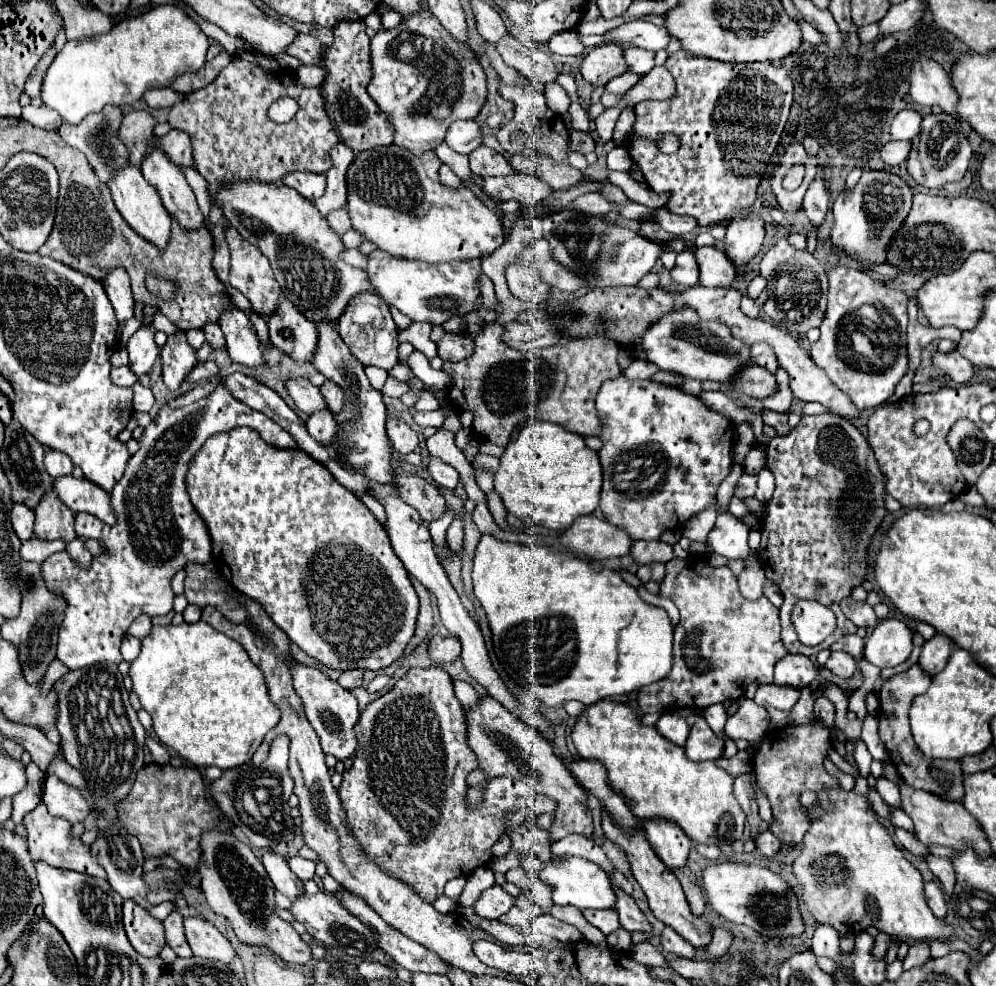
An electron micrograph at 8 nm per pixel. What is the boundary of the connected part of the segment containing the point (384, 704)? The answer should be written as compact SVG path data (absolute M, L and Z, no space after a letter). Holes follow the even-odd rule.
M432 664L428 668L412 668L388 694L374 700L360 714L354 728L358 736L358 752L352 768L342 774L342 810L346 812L346 824L352 834L356 834L362 850L378 850L378 856L372 860L380 866L380 870L404 884L410 884L414 892L430 904L444 894L444 884L448 880L458 874L468 876L478 866L490 862L490 848L506 828L506 814L520 806L526 808L528 800L534 800L534 792L528 784L514 778L494 778L486 788L484 804L480 808L466 806L466 776L478 768L478 762L476 754L468 750L464 716L466 708L454 696L452 678L442 666ZM382 800L392 800L392 810L386 808ZM396 816L404 816L404 828Z

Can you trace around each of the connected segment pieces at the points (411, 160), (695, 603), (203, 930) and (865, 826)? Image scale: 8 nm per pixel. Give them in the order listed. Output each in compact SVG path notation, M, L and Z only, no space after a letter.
M396 144L360 152L346 174L348 180L346 210L352 218L352 226L358 232L362 232L366 240L374 242L378 248L390 252L396 258L422 260L422 262L454 262L472 258L482 260L490 256L496 248L500 248L506 242L502 220L470 188L460 186L458 190L454 190L442 184L438 170L440 160L436 152L424 152L422 156L414 156Z
M690 554L688 558L672 558L666 566L666 578L660 584L660 596L674 600L680 610L680 624L674 630L674 662L672 672L656 682L648 684L638 692L638 704L644 714L666 712L672 708L706 708L724 700L736 700L742 696L748 684L770 684L774 664L788 654L780 640L780 620L778 608L770 604L766 596L760 600L744 600L738 590L736 576L728 566L710 566L700 554Z
M184 918L184 928L194 956L214 958L232 966L236 952L230 946L228 938L224 938L224 934L214 924L202 918Z
M822 790L820 804L810 808L812 824L808 836L804 836L804 850L794 862L794 874L804 886L802 900L814 918L820 924L828 924L836 928L840 934L858 934L868 926L874 926L880 932L890 936L910 940L910 942L950 942L956 938L952 926L938 920L924 896L924 882L920 872L902 856L902 852L894 846L888 830L876 820L876 814L868 808L864 796L854 790L846 792L838 790Z

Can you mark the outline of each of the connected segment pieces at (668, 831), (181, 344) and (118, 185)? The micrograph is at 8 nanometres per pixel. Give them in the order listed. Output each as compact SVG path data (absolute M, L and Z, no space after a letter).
M642 820L646 838L656 852L656 856L666 866L684 866L692 840L672 824L672 820Z
M178 332L168 336L168 342L160 352L162 352L162 364L164 364L164 370L162 370L164 384L166 388L176 390L180 388L184 378L192 372L192 368L198 364L196 350L186 342L184 332Z
M126 164L124 168L118 170L116 178L108 184L114 204L118 208L118 212L122 214L122 218L130 224L130 228L134 228L134 232L138 232L142 238L148 238L156 248L166 248L168 240L170 240L170 230L172 230L172 218L166 212L166 208L162 206L162 200L156 192L156 188L152 188L152 184L148 184L142 176L142 172L132 166Z

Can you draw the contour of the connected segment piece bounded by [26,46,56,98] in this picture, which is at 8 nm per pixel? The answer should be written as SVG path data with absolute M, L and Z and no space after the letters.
M52 46L52 48L48 48L48 52L44 52L44 56L40 58L40 62L38 62L36 68L32 70L32 76L28 76L28 80L26 80L26 94L28 94L30 98L40 96L42 76L44 76L44 72L46 72L46 68L50 66L50 62L54 60L54 56L56 56L56 50L54 50L54 46Z

